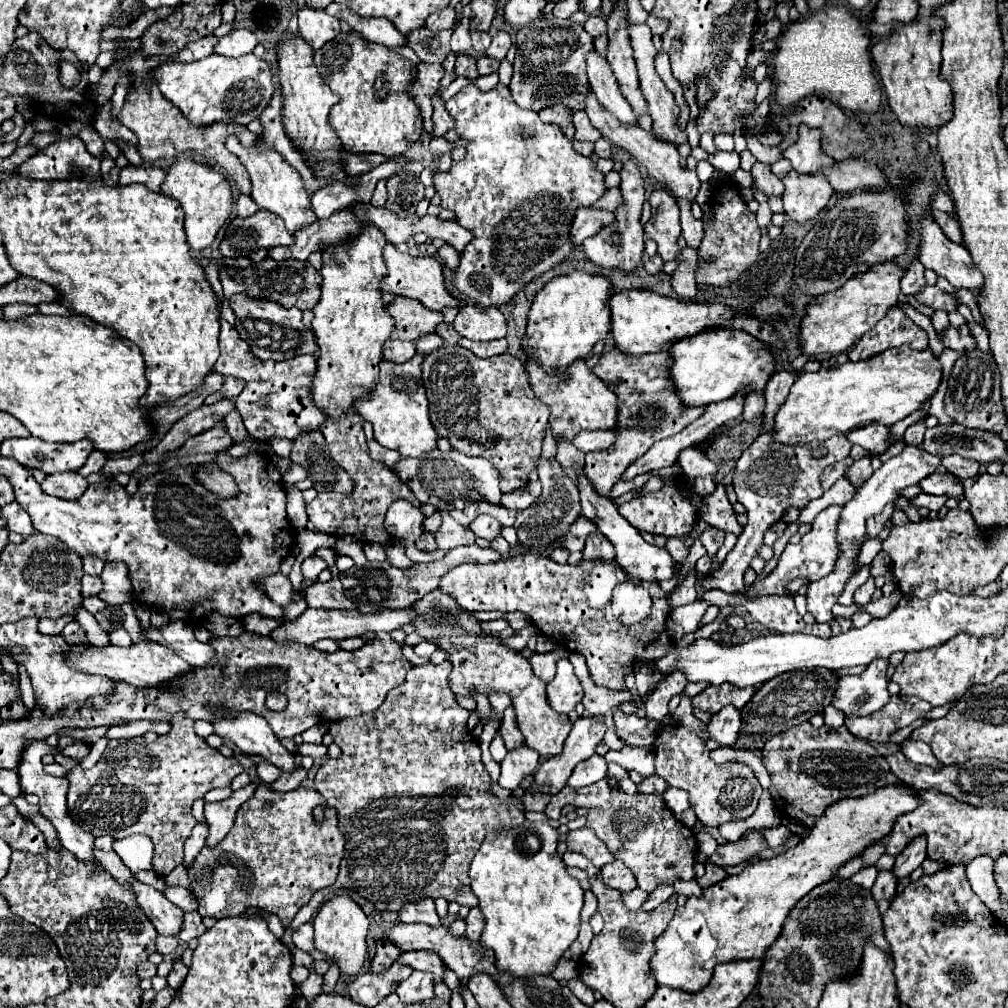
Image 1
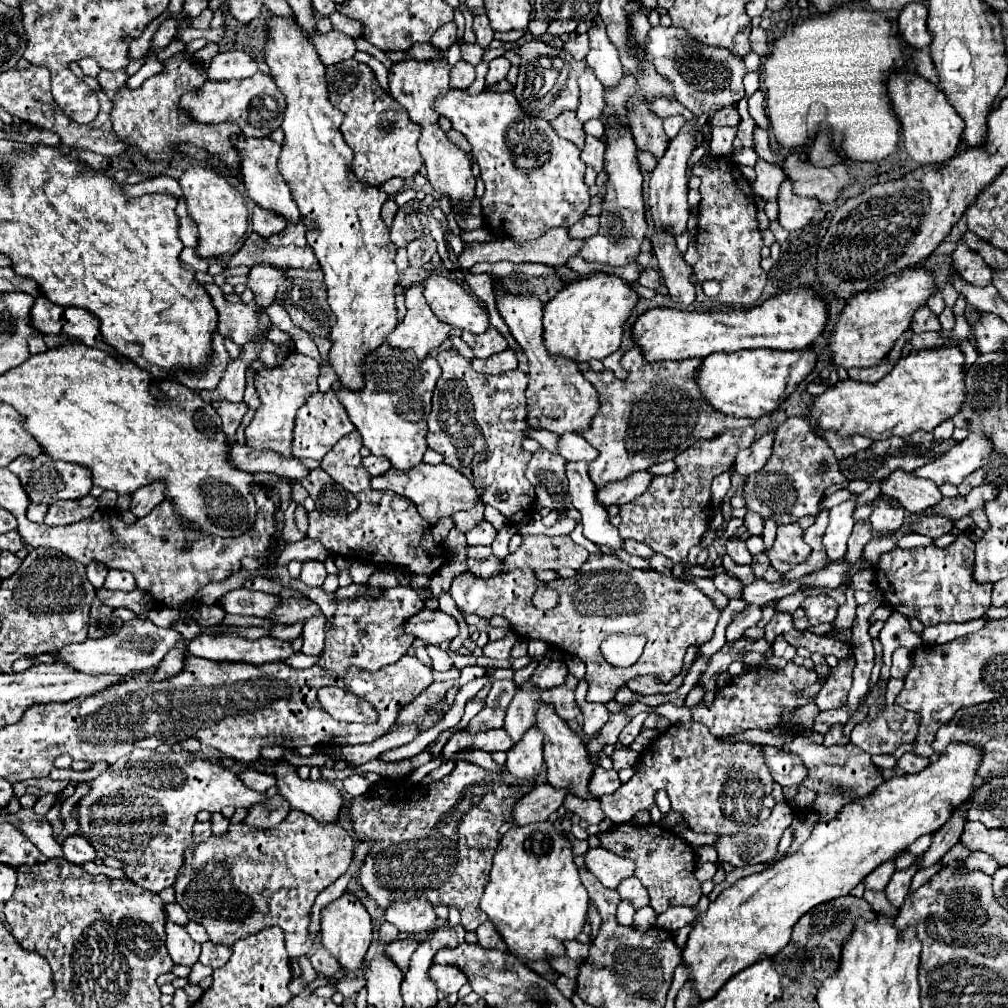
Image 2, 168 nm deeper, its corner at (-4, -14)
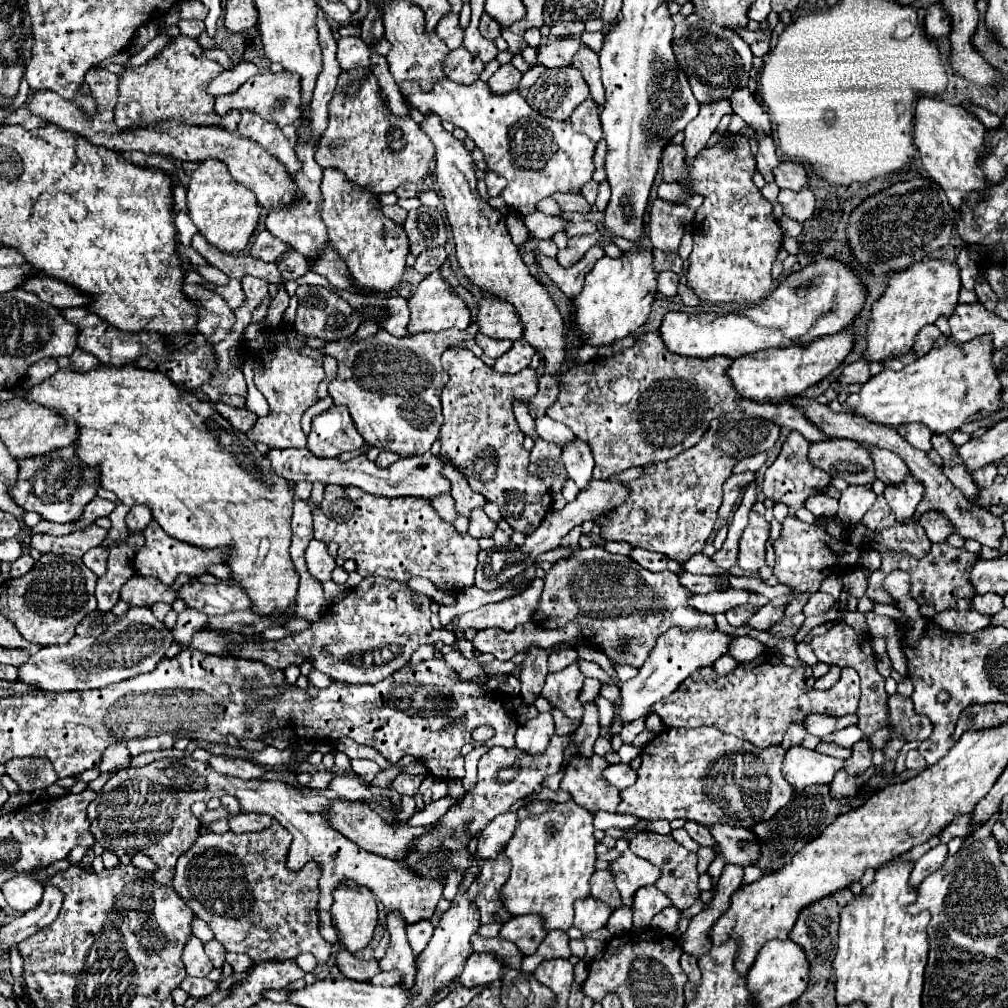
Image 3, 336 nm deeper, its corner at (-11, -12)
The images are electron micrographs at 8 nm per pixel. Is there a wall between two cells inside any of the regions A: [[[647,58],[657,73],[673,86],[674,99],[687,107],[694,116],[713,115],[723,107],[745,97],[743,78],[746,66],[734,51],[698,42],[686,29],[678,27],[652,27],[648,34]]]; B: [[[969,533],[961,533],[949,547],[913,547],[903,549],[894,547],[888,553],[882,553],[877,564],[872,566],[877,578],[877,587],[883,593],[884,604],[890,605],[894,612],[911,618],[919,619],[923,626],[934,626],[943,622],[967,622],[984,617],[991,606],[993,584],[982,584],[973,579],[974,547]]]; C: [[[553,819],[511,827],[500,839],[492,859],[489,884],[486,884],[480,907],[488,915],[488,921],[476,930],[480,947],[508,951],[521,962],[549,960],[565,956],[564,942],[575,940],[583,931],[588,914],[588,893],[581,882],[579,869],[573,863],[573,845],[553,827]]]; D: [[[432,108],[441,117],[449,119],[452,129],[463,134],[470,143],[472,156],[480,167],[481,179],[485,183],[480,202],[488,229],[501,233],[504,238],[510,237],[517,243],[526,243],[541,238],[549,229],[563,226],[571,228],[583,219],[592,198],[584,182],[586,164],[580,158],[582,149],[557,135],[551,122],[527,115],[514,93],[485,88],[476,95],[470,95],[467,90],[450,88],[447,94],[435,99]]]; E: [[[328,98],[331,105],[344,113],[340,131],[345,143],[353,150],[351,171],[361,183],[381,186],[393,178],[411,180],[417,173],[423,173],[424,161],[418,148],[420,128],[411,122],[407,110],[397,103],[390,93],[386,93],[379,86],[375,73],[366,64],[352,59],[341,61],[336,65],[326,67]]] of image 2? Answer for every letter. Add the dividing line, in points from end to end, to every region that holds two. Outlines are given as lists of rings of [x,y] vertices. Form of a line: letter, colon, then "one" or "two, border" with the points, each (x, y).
A: one
B: one
C: two, border (488, 920), (493, 924), (504, 941), (507, 950)
D: one
E: one

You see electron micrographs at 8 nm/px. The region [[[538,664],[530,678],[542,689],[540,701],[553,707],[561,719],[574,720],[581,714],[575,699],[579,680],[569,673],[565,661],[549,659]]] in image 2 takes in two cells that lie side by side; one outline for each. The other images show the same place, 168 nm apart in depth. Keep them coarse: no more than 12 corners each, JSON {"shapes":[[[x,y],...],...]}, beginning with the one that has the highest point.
{"shapes":[[[540,661],[530,677],[542,690],[565,682],[566,662]],[[579,680],[565,682],[542,690],[540,701],[569,721],[581,710],[575,699]]]}

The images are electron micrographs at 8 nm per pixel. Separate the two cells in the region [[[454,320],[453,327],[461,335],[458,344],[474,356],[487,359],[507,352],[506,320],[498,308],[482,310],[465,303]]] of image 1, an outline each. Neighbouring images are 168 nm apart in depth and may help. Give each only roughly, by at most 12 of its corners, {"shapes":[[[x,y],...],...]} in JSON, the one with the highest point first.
{"shapes":[[[464,304],[455,331],[474,342],[504,339],[498,308]],[[466,338],[458,342],[482,359],[507,352],[504,339],[474,342]]]}

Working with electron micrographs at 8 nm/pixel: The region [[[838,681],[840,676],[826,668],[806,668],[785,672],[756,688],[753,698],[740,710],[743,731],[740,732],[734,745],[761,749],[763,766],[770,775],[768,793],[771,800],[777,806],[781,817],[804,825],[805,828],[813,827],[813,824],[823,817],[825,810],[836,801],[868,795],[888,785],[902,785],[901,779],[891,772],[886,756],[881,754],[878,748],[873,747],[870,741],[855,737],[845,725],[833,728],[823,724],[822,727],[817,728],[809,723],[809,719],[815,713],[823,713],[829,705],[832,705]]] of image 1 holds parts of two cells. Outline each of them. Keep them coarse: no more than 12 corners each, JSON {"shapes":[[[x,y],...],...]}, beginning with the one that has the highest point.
{"shapes":[[[831,669],[785,672],[740,710],[737,747],[773,735],[832,705]],[[806,721],[761,751],[781,817],[902,785],[845,725]]]}

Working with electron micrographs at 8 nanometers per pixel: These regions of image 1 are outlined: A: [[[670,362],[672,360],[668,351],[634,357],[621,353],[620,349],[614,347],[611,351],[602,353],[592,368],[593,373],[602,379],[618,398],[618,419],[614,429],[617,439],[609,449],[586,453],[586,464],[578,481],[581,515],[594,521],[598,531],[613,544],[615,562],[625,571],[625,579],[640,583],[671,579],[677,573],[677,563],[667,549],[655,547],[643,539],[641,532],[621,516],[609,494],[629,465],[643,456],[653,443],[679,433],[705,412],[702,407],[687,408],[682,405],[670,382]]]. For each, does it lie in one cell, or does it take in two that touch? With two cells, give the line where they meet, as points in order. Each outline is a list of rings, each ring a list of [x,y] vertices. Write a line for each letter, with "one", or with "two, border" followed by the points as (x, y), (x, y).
A: two, border (583, 471), (588, 482), (602, 496), (606, 495), (608, 497)

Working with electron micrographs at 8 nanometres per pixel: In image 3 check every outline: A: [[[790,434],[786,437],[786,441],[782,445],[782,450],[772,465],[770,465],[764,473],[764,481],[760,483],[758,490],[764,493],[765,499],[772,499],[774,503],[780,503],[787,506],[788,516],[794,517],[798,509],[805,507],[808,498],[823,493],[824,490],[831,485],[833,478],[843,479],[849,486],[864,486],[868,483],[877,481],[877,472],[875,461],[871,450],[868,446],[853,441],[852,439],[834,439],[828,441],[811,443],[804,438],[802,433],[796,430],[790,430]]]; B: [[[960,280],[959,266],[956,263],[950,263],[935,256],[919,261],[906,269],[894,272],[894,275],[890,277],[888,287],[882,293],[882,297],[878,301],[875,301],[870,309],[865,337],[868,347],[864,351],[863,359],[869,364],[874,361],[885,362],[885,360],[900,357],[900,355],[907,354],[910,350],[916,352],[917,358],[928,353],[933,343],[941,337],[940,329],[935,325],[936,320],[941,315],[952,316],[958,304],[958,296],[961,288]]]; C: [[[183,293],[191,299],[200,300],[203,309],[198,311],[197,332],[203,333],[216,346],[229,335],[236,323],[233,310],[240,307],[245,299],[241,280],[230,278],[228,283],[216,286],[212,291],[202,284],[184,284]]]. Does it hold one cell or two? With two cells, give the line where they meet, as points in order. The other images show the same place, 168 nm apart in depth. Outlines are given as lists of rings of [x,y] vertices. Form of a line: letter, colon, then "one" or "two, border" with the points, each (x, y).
A: two, border (811, 443), (807, 457), (813, 464), (827, 472), (832, 478)
B: two, border (934, 323), (927, 323), (915, 335), (912, 345), (913, 349)
C: two, border (212, 290), (220, 295), (233, 309)

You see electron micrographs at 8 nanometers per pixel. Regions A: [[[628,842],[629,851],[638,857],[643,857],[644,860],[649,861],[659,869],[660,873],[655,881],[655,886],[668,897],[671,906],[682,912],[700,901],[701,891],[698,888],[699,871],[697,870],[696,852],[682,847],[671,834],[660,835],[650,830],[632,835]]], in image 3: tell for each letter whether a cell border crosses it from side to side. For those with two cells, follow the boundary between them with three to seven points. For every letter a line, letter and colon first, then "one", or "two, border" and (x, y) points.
A: one

